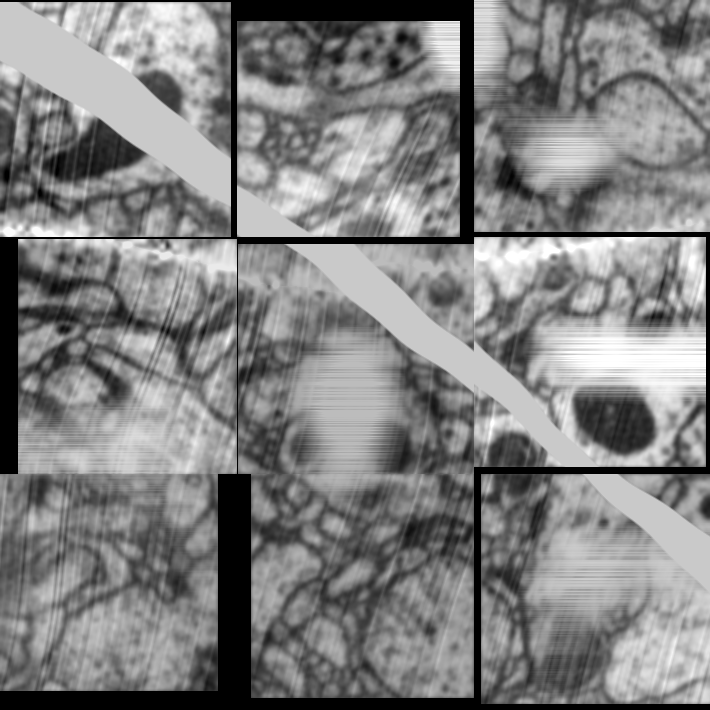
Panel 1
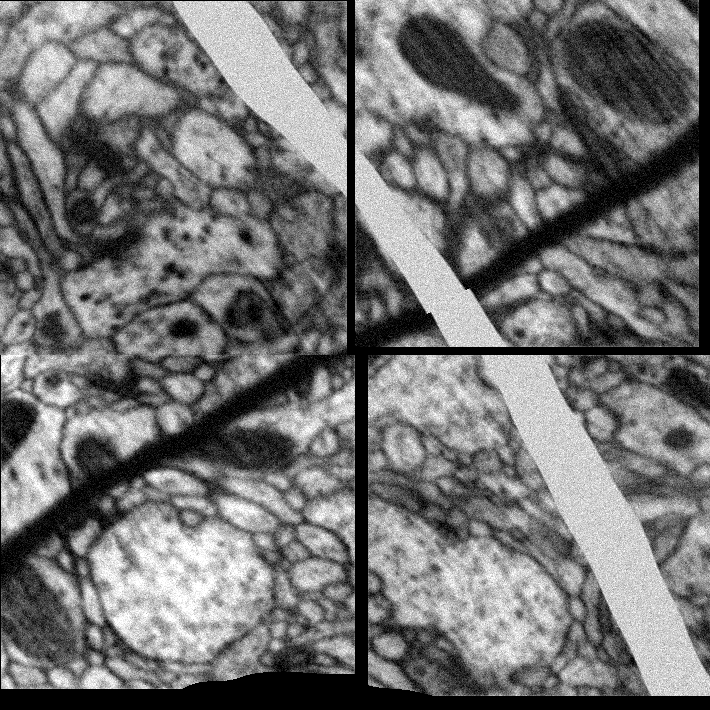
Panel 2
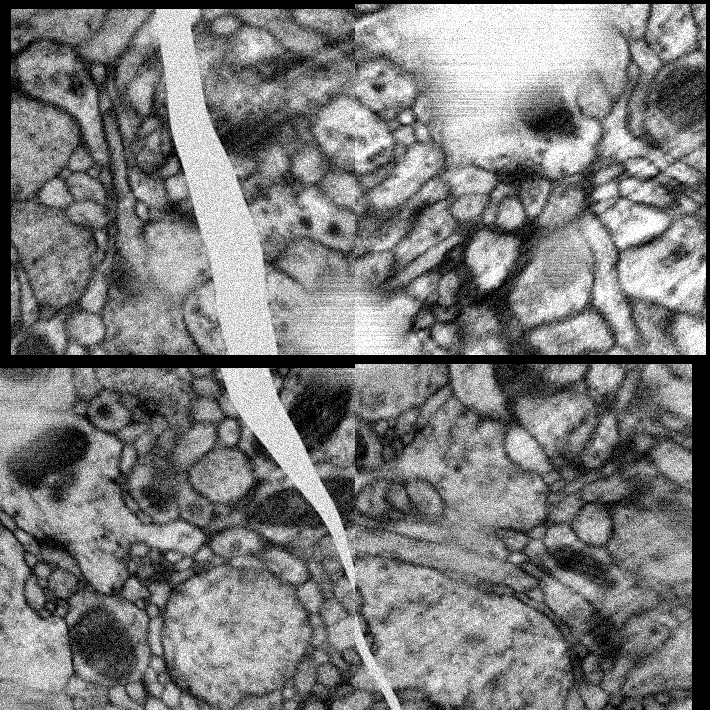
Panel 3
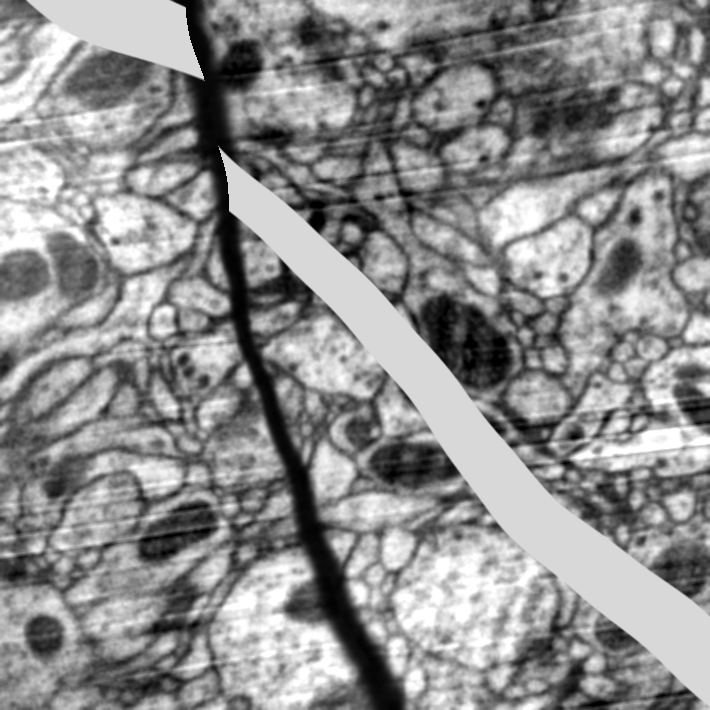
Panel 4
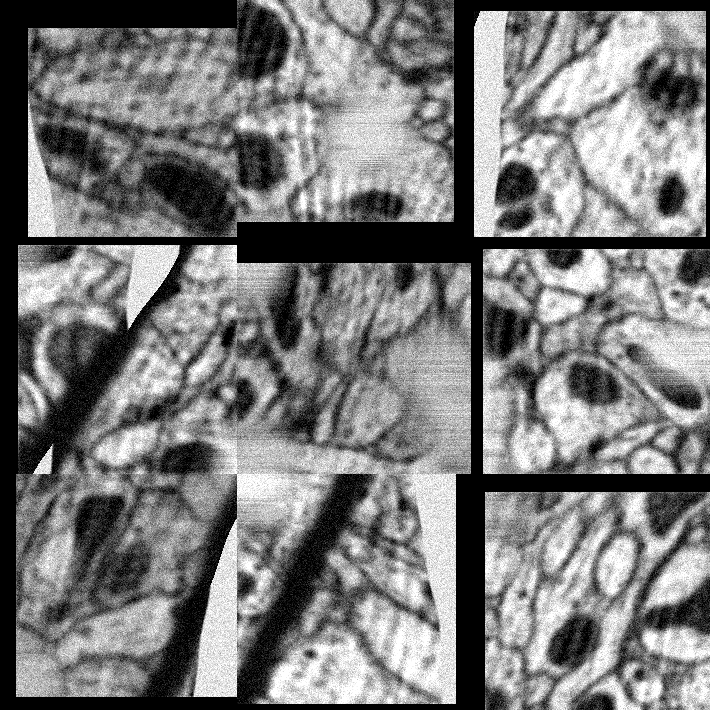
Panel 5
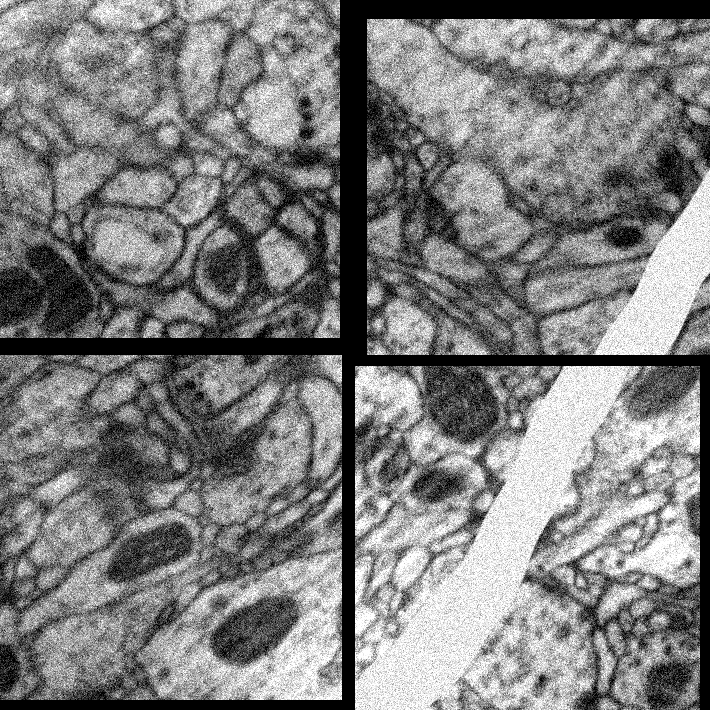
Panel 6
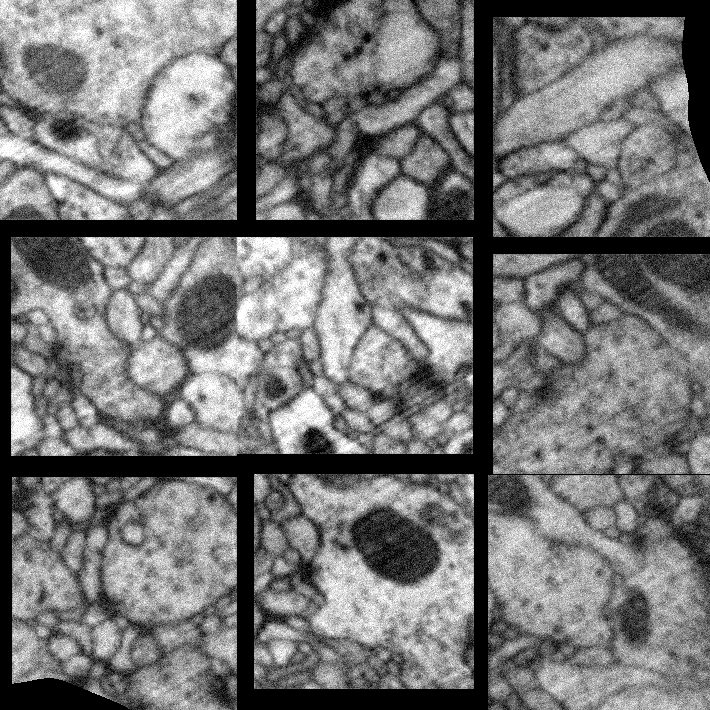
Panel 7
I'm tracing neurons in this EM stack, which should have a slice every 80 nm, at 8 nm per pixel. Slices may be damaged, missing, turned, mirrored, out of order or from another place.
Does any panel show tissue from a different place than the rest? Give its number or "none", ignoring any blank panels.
5

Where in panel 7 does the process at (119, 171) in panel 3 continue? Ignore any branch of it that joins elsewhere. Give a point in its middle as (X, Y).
(46, 269)

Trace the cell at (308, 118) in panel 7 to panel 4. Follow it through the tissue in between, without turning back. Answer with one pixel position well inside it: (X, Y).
(340, 171)

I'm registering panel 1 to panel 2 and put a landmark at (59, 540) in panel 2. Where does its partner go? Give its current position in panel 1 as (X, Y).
(529, 594)

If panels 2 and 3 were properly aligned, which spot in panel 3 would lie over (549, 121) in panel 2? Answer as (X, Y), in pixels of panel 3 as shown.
(624, 150)

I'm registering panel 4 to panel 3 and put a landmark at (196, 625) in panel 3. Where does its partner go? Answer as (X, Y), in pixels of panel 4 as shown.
(526, 589)

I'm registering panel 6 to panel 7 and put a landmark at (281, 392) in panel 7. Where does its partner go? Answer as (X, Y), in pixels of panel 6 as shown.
(378, 483)

